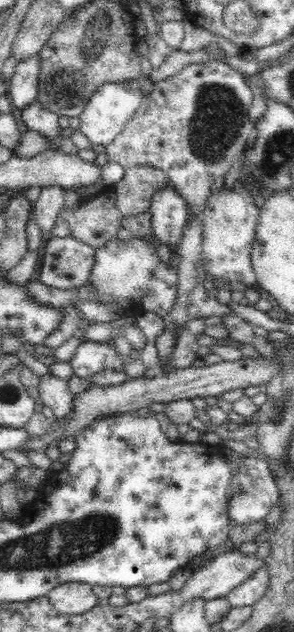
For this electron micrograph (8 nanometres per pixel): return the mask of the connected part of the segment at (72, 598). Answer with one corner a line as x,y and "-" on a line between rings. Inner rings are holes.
70,582
54,588
47,598
56,607
56,611
64,615
83,614
98,605
97,595
92,587
88,584

